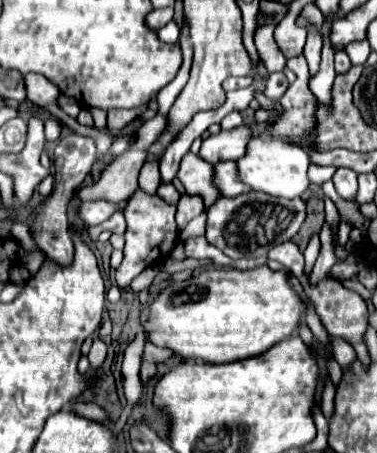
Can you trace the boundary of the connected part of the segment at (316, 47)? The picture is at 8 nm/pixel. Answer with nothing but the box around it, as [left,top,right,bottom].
[303,25,321,77]

